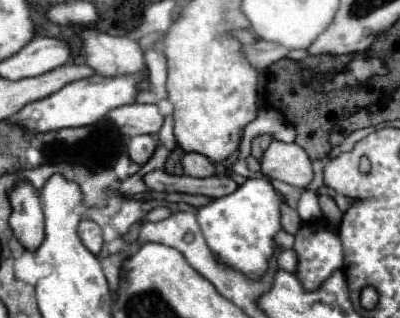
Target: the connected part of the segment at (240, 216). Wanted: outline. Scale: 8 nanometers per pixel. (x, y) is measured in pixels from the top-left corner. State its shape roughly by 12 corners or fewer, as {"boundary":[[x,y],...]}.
{"boundary":[[268,181],[200,207],[218,263],[258,281],[282,231]]}

